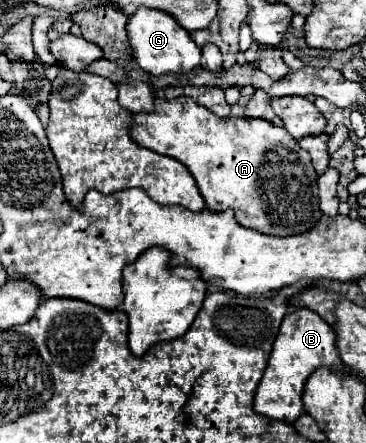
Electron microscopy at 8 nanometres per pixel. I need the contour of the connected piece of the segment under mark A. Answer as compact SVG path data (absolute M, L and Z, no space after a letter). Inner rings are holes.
M184 96L176 100L156 98L156 110L152 114L134 114L132 138L136 144L152 152L180 160L194 176L200 194L206 200L206 208L210 212L224 212L232 208L238 224L246 228L268 236L294 236L308 232L322 216L316 188L318 174L312 168L308 152L298 146L286 128L274 126L272 122L246 116L216 118L216 114L212 114L208 108Z

